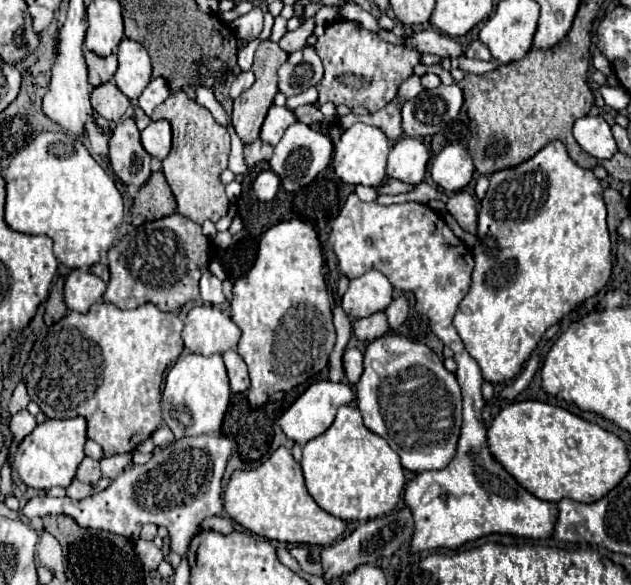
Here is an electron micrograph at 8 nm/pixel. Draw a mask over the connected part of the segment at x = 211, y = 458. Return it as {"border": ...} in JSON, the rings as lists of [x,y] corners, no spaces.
{"border":[[[225,435],[181,437],[157,451],[145,465],[127,467],[117,479],[109,483],[107,489],[99,493],[79,501],[69,497],[39,495],[25,503],[23,515],[27,519],[45,515],[69,515],[81,527],[103,529],[129,537],[131,541],[139,537],[139,531],[145,523],[163,525],[169,531],[171,551],[185,557],[189,541],[199,531],[199,523],[205,517],[221,515],[221,479],[231,455],[231,447],[233,439]]]}

